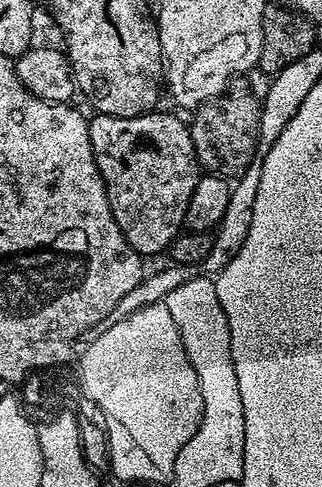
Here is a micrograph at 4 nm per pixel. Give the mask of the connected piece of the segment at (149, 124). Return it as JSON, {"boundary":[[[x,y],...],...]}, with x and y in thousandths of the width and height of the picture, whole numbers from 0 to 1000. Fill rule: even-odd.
{"boundary":[[[491,230],[441,232],[432,240],[351,240],[332,232],[304,232],[276,242],[286,310],[298,343],[323,368],[348,441],[385,491],[398,491],[407,507],[453,532],[475,520],[512,522],[556,478],[568,476],[584,409],[596,409],[596,392],[609,392],[621,361],[615,320],[596,302],[587,255],[528,232]]]}

